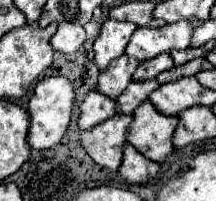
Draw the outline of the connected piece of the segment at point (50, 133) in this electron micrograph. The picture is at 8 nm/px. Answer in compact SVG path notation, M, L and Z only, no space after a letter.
M45 77L37 83L35 93L29 101L29 115L31 115L31 129L29 129L29 147L33 149L51 149L55 147L71 121L75 105L75 91L67 77Z

